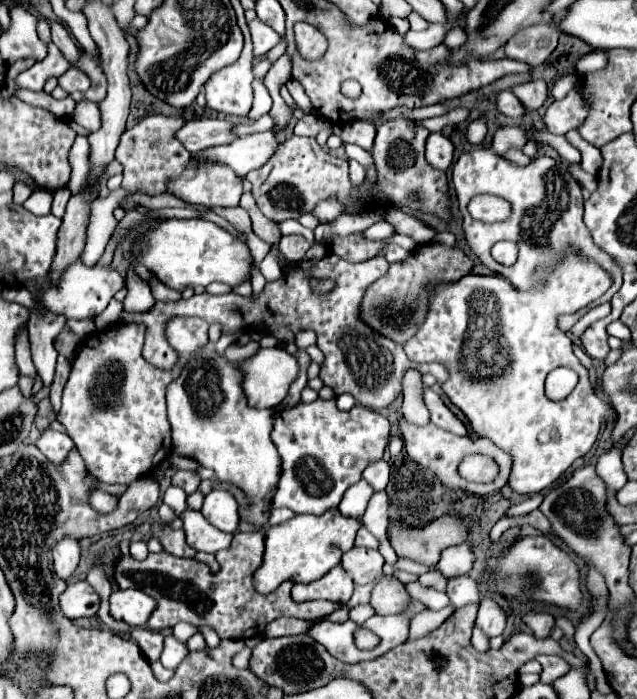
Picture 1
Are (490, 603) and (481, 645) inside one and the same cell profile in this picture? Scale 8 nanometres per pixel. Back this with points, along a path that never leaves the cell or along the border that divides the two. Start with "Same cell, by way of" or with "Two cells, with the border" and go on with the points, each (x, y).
Two cells, with the border (475, 624), (483, 632), (486, 632), (487, 636), (490, 639)

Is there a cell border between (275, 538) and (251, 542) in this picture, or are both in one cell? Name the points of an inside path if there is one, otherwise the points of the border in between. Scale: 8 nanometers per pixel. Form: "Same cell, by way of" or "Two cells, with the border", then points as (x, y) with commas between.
Two cells, with the border (265, 528), (263, 563), (254, 571), (252, 577), (253, 588), (259, 594), (267, 595), (272, 594), (286, 581), (291, 581), (294, 584)

